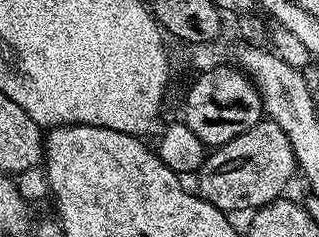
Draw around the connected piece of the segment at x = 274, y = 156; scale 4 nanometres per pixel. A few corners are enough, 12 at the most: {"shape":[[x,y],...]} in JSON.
{"shape":[[263,120],[207,153],[196,193],[253,212],[296,178],[284,128]]}

